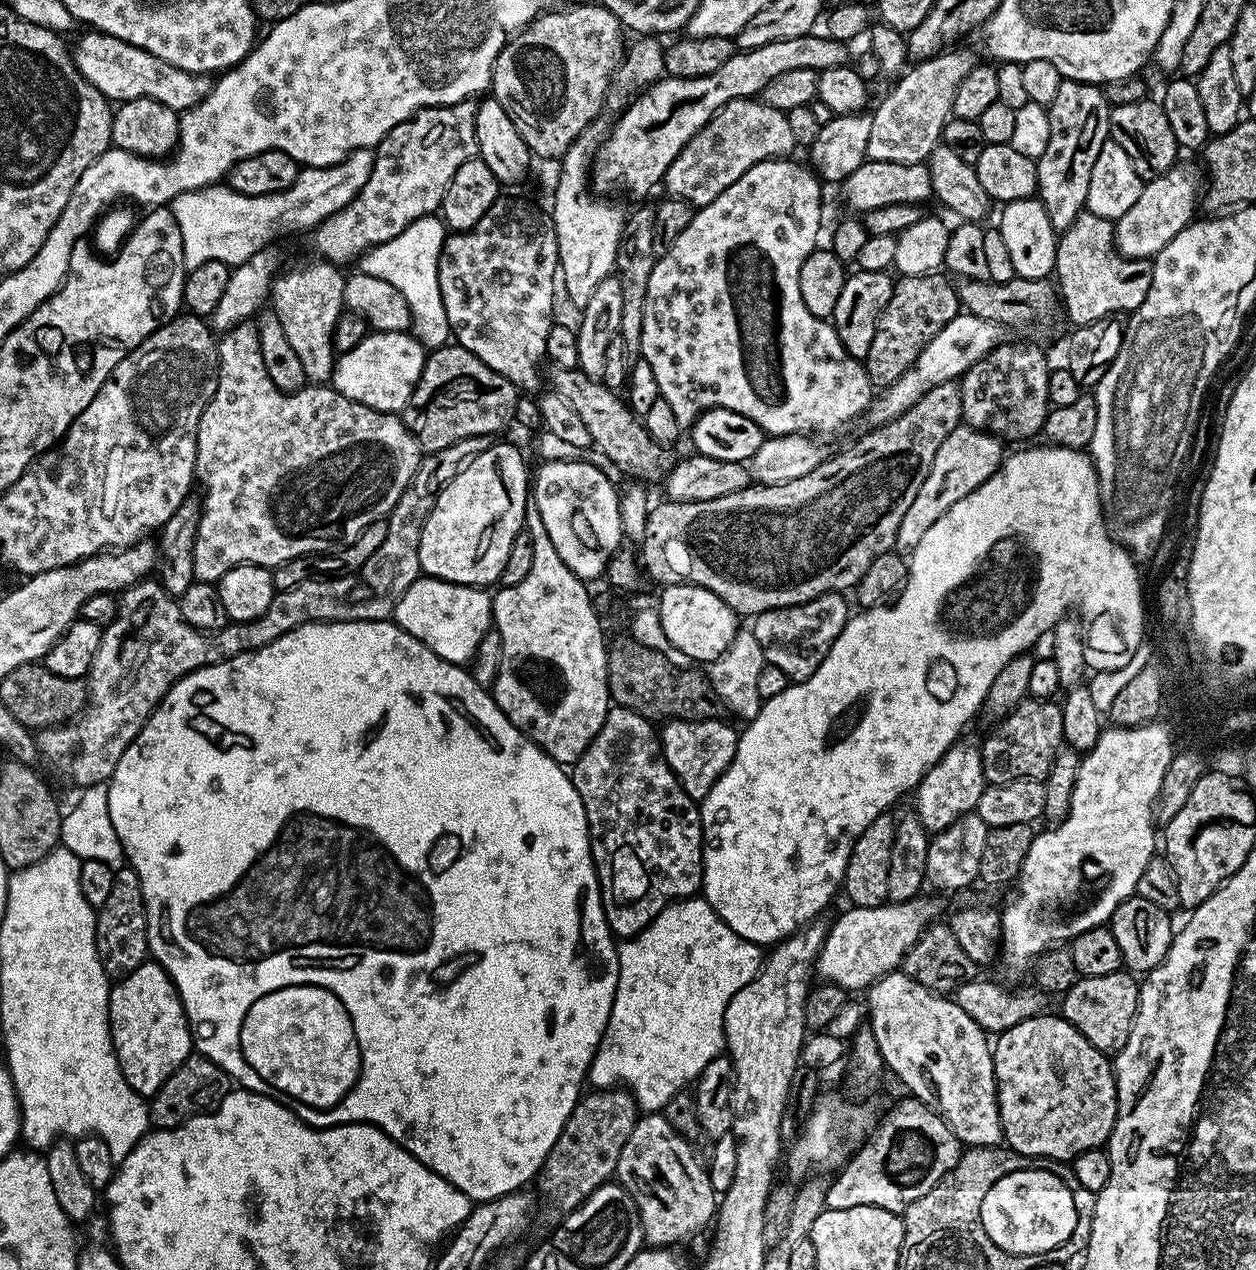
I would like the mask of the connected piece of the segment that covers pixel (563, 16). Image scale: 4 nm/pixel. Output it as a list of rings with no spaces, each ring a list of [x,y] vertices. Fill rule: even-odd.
[[[603,3],[596,4],[576,4],[573,8],[561,7],[559,10],[549,10],[536,17],[531,24],[527,24],[522,31],[513,36],[504,49],[498,54],[498,58],[494,62],[494,70],[492,71],[491,95],[502,106],[502,110],[506,110],[506,114],[510,114],[510,118],[514,122],[514,126],[518,126],[518,134],[522,134],[522,138],[526,142],[526,146],[530,149],[533,157],[544,160],[552,160],[563,157],[564,151],[575,142],[577,138],[585,135],[589,131],[588,124],[592,124],[596,120],[596,115],[604,108],[604,99],[608,96],[608,90],[613,87],[613,79],[620,67],[622,57],[626,51],[625,29],[618,22],[618,18],[614,18],[614,14],[610,14],[610,10],[605,8]]]

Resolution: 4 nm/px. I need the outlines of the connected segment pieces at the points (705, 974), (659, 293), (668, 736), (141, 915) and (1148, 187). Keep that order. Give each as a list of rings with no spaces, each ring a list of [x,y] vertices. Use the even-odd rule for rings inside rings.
[[[697,894],[688,897],[686,900],[673,900],[667,908],[663,908],[653,920],[634,937],[625,939],[618,948],[620,954],[620,977],[618,978],[618,990],[614,994],[614,1006],[610,1010],[608,1019],[608,1031],[602,1034],[602,1042],[596,1048],[596,1053],[592,1059],[592,1064],[588,1067],[586,1077],[587,1083],[596,1090],[612,1090],[617,1086],[625,1086],[636,1097],[636,1103],[645,1113],[659,1113],[668,1102],[680,1091],[687,1089],[710,1066],[714,1057],[721,1055],[725,1051],[724,1042],[724,1015],[726,1006],[730,1006],[730,998],[742,990],[742,986],[749,984],[760,972],[762,963],[761,945],[755,944],[753,940],[742,938],[715,910],[710,906],[710,902],[704,899],[703,895]],[[676,976],[681,976],[684,981],[679,984]]]
[[[781,158],[778,160],[763,160],[762,162],[758,162],[758,166],[750,166],[750,170],[746,170],[746,174],[742,174],[742,178],[738,178],[738,182],[734,182],[734,186],[722,190],[722,194],[718,194],[718,198],[714,198],[714,202],[697,207],[693,211],[690,226],[686,226],[686,230],[682,230],[682,234],[678,234],[678,238],[674,238],[674,242],[667,245],[665,252],[668,253],[665,256],[663,253],[657,259],[654,270],[650,274],[650,286],[646,286],[646,314],[642,318],[642,346],[640,347],[640,355],[646,362],[650,362],[650,370],[654,370],[654,378],[658,381],[660,399],[670,402],[670,410],[674,410],[674,418],[678,418],[678,422],[682,426],[695,424],[700,415],[708,408],[725,408],[726,410],[734,410],[738,414],[750,418],[768,436],[802,436],[805,434],[816,434],[812,432],[836,432],[843,424],[848,424],[851,420],[858,419],[859,416],[861,419],[867,413],[874,399],[874,389],[870,378],[866,374],[863,363],[855,360],[846,350],[846,346],[842,346],[838,334],[834,331],[828,320],[820,320],[814,314],[810,314],[810,310],[806,310],[806,302],[802,302],[802,293],[798,291],[798,270],[802,266],[802,262],[806,262],[806,258],[818,247],[816,235],[820,232],[820,187],[822,187],[822,181],[819,175],[807,163],[804,164],[799,164],[796,158]]]
[[[721,718],[706,720],[673,720],[669,719],[663,729],[659,729],[660,749],[670,770],[678,778],[682,790],[694,801],[702,801],[706,794],[718,782],[718,778],[730,766],[736,753],[738,739],[737,729],[732,729]]]
[[[123,866],[114,871],[114,883],[106,902],[96,912],[96,948],[104,961],[104,971],[113,981],[128,976],[149,959],[148,919],[142,894],[142,882],[131,866]]]
[[[1174,166],[1147,181],[1142,194],[1138,194],[1138,202],[1134,202],[1134,206],[1130,206],[1130,210],[1115,221],[1116,250],[1129,261],[1144,262],[1154,258],[1164,249],[1166,242],[1170,242],[1170,238],[1177,236],[1187,224],[1193,223],[1198,197],[1202,192],[1202,180],[1196,177],[1194,169],[1180,167]]]

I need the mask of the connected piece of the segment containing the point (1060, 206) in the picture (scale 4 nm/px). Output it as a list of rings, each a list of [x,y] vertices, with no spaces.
[[[1061,79],[1058,86],[1058,98],[1047,105],[1050,118],[1050,142],[1046,151],[1036,161],[1038,170],[1038,186],[1036,187],[1038,199],[1050,218],[1052,228],[1057,234],[1067,230],[1078,218],[1080,212],[1085,211],[1088,203],[1088,191],[1090,190],[1090,170],[1094,170],[1094,162],[1098,162],[1098,154],[1102,146],[1109,140],[1108,134],[1108,110],[1109,103],[1104,97],[1103,87],[1095,84],[1083,84],[1081,80]]]

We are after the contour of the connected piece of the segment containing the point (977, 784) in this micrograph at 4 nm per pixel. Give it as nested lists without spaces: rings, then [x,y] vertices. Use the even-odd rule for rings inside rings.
[[[957,742],[946,750],[946,754],[935,764],[914,789],[916,795],[915,815],[921,828],[935,834],[946,830],[960,816],[975,812],[979,798],[986,787],[984,758],[979,747]]]

